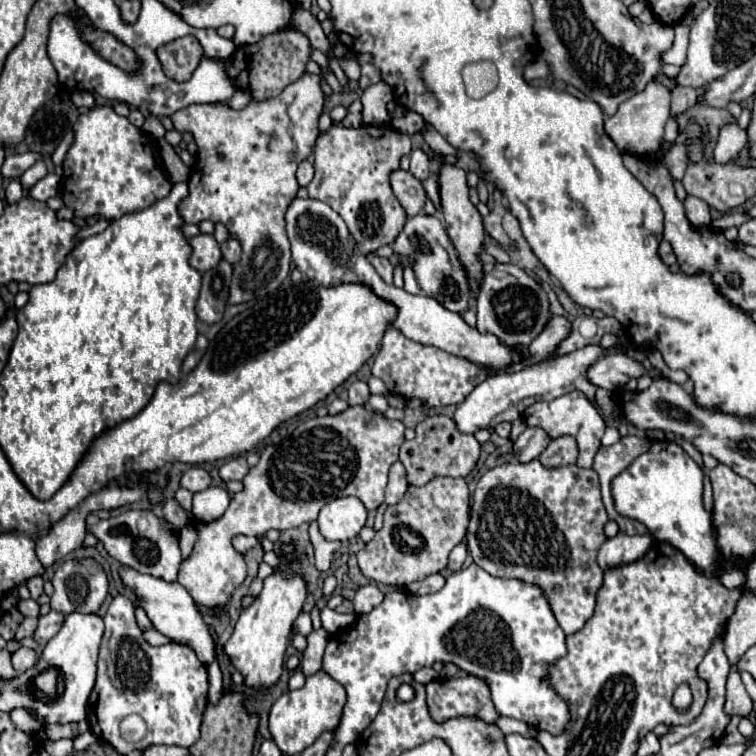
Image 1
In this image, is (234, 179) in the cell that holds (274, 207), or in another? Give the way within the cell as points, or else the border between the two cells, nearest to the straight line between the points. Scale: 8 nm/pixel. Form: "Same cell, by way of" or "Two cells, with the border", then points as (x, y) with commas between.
Same cell, by way of (263, 196), (247, 200)

